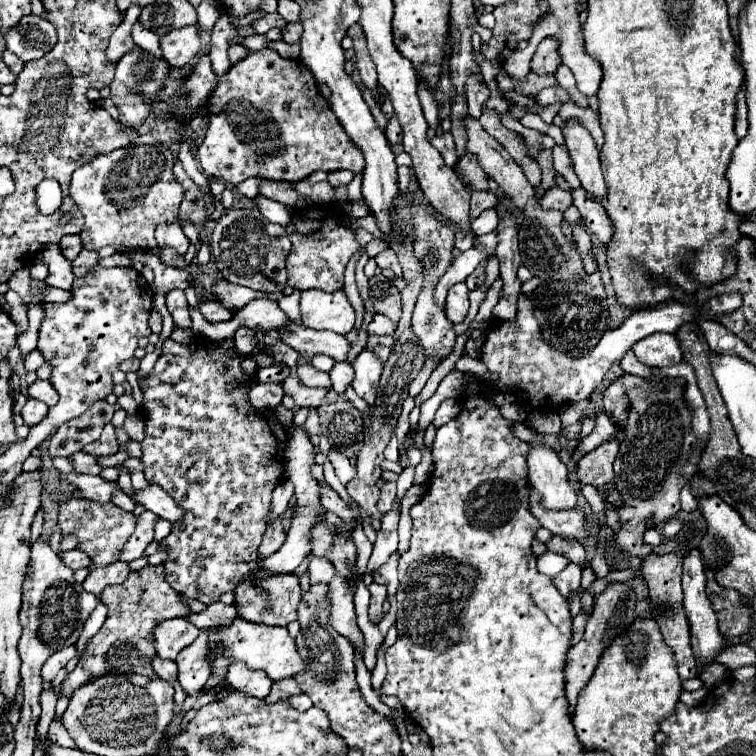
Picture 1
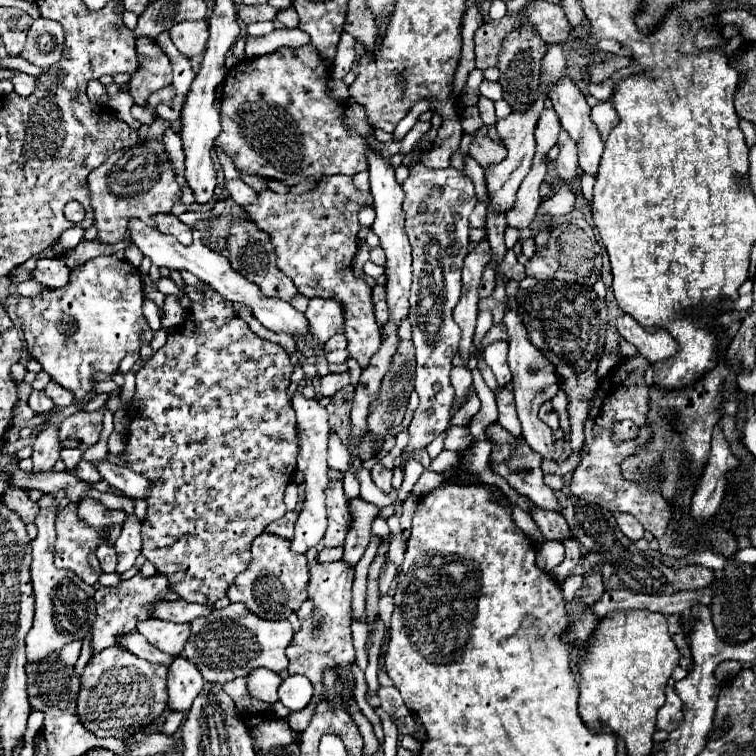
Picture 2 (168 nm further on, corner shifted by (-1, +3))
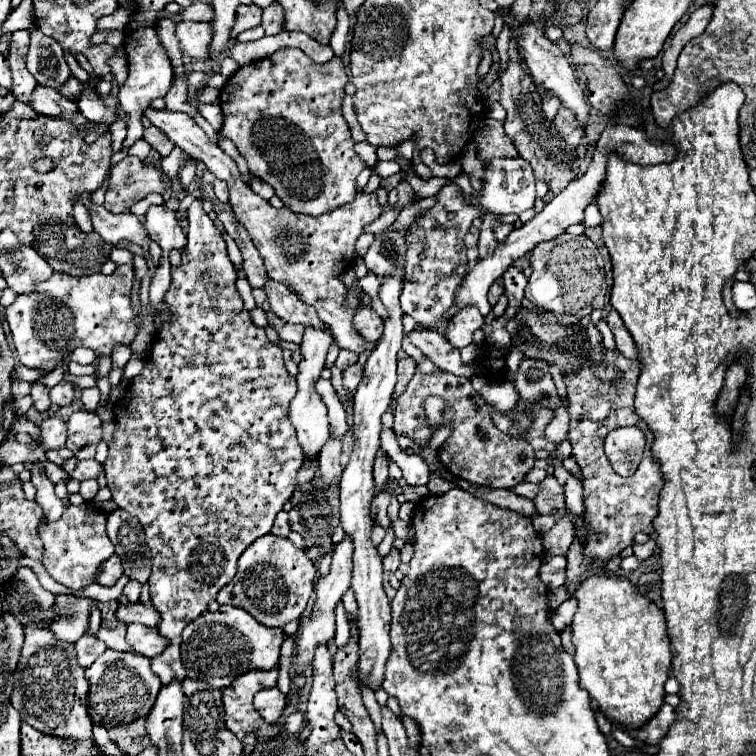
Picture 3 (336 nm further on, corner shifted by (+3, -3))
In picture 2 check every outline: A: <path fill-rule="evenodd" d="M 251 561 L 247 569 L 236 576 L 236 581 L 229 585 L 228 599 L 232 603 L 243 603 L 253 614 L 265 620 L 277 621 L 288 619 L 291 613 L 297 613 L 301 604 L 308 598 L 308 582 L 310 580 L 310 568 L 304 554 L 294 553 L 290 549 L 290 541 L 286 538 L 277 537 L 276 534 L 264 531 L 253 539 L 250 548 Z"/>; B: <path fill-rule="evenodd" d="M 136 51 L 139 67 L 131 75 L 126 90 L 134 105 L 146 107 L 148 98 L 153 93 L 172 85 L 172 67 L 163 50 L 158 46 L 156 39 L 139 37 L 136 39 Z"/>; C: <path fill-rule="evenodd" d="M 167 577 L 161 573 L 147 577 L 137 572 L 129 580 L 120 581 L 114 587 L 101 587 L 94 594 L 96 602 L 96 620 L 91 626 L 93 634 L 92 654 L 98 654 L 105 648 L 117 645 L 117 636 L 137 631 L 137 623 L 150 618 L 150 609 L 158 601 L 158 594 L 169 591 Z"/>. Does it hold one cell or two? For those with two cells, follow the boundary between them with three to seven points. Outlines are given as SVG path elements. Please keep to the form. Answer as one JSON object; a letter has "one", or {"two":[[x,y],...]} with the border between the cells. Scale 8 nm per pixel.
{"A":"one","B":"one","C":"one"}

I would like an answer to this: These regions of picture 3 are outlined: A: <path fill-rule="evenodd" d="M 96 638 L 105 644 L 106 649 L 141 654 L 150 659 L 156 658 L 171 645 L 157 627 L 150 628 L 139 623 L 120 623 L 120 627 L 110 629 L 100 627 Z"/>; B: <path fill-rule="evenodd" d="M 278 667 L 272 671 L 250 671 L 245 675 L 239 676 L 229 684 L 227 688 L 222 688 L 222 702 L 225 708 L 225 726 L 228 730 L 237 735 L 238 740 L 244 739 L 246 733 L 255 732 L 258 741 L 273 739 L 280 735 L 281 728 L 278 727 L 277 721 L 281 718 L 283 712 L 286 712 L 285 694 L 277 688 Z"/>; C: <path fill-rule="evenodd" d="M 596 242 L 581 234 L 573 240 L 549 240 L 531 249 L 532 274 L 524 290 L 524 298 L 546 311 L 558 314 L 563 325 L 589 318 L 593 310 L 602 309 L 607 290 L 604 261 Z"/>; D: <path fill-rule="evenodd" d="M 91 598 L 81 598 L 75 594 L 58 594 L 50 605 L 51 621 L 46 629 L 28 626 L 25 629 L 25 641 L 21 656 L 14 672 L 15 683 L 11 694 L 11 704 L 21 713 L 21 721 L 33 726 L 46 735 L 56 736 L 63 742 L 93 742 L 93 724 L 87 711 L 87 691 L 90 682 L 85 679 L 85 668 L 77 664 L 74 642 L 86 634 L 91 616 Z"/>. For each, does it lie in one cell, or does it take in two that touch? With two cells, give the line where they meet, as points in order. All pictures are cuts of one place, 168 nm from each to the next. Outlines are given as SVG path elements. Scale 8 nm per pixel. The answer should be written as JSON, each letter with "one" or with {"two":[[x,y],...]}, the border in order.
{"A":{"two":[[126,625],[125,640],[135,652]]},"B":{"two":[[276,685],[260,689],[252,697],[254,709],[261,717],[269,723],[276,723]]},"C":"one","D":{"two":[[47,627],[55,639],[73,644]]}}

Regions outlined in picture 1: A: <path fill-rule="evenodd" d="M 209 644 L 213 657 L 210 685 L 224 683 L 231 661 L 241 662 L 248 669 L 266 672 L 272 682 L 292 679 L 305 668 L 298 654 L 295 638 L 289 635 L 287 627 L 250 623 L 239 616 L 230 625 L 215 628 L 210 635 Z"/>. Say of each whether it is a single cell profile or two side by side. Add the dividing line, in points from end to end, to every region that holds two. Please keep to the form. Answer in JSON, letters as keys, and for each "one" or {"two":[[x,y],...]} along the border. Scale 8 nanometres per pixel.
{"A":"one"}

